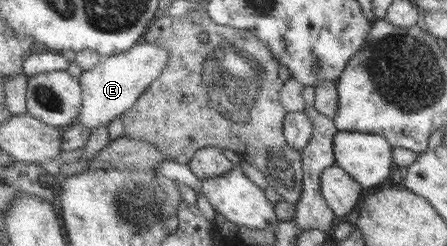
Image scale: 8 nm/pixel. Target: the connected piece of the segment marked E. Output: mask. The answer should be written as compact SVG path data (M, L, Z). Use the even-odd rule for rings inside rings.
M144 40L127 52L104 56L95 69L84 70L79 77L84 89L84 103L78 121L92 131L122 118L138 103L150 84L160 78L169 64L170 51L166 47Z

